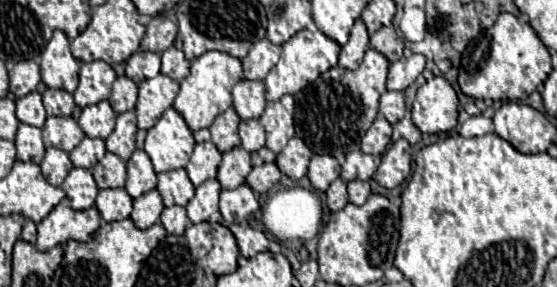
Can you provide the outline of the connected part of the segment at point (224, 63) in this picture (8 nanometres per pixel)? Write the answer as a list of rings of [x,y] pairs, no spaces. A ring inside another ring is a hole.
[[[207,51],[191,63],[191,73],[181,81],[181,89],[175,97],[175,109],[185,119],[191,131],[205,129],[213,123],[213,119],[231,107],[231,89],[237,81],[243,79],[241,61],[221,51]]]

